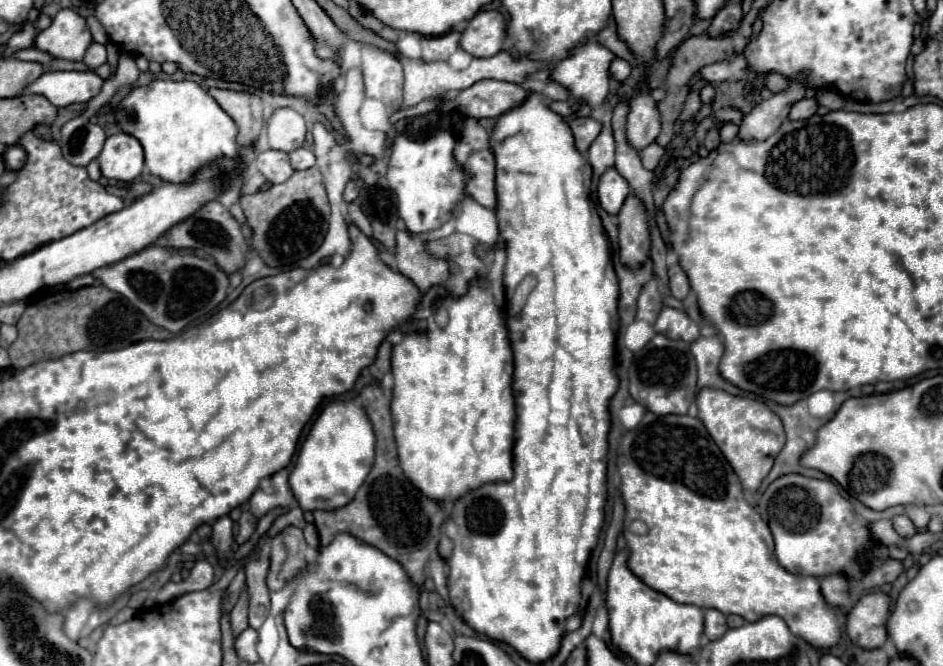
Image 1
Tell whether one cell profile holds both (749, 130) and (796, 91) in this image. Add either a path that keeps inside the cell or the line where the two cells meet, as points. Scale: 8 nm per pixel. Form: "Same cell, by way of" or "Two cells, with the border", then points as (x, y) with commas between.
Same cell, by way of (770, 114)

